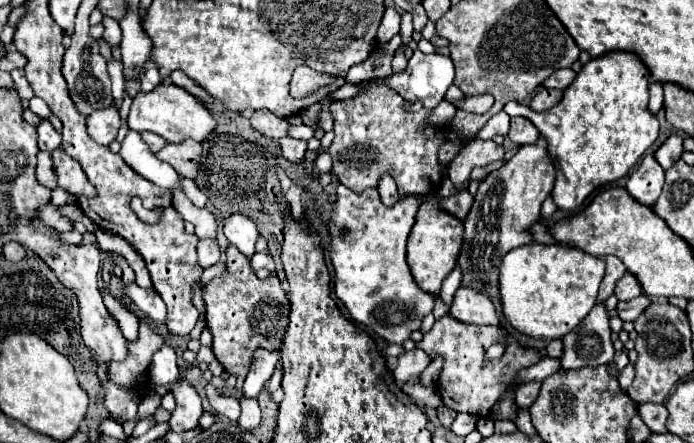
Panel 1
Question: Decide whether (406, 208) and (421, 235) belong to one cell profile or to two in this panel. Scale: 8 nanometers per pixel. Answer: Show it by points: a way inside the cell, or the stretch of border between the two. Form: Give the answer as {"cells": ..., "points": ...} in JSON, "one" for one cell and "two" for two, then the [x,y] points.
{"cells":"two","points":[[425,198],[425,202],[420,204],[416,212],[414,227],[407,241],[406,256],[414,280],[420,285],[420,288],[425,290]]}

